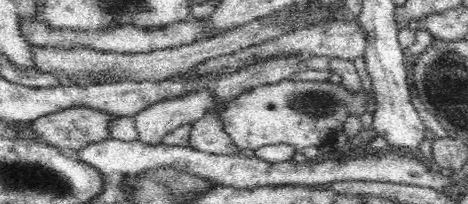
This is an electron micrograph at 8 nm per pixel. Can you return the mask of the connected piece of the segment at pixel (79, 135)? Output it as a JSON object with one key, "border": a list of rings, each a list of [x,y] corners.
{"border":[[[70,106],[64,110],[41,116],[29,121],[30,128],[44,145],[54,146],[59,150],[73,152],[84,148],[87,144],[106,140],[109,136],[109,122],[113,121],[115,114],[108,114],[103,110],[94,110],[87,106]]]}

